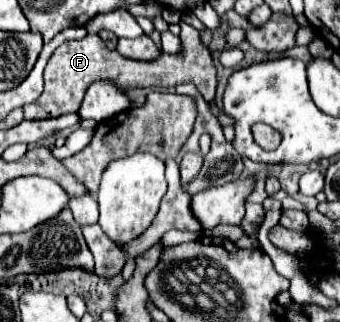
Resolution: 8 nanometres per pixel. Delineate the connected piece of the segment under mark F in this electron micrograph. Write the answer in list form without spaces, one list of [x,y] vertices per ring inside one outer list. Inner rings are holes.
[[[179,22],[181,28],[181,52],[179,54],[165,54],[157,60],[145,62],[145,60],[131,60],[121,56],[117,50],[109,50],[105,42],[97,34],[87,34],[83,40],[69,40],[61,44],[47,68],[45,68],[45,90],[43,94],[25,106],[25,120],[43,120],[43,118],[57,118],[63,114],[77,114],[83,102],[83,96],[89,88],[89,84],[97,80],[111,80],[115,82],[121,90],[131,90],[131,88],[147,88],[147,86],[174,87],[183,82],[193,83],[198,92],[205,98],[205,102],[211,102],[215,96],[215,64],[211,60],[211,54],[207,46],[199,40],[199,32],[185,23]]]

